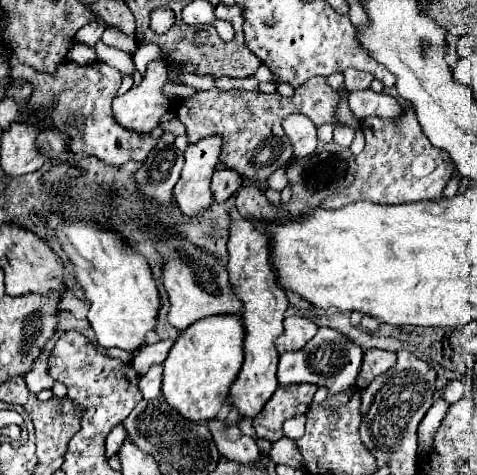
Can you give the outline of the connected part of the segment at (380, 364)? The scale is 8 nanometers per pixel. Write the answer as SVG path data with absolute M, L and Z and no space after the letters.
M368 349L364 353L364 365L360 369L358 387L364 389L376 375L388 371L394 365L396 365L396 353L392 353L392 351L380 351L380 349Z

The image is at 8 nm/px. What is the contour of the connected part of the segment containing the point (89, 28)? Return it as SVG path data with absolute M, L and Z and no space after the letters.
M104 21L88 23L88 25L84 25L82 29L78 29L78 33L76 33L76 41L78 41L78 43L84 43L84 45L94 47L94 45L96 45L96 41L102 37L104 29L106 29Z

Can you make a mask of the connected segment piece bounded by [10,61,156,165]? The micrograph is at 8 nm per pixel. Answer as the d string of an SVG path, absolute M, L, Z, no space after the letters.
M64 61L58 65L56 73L40 73L28 65L14 63L10 69L14 83L22 85L30 81L32 95L28 102L28 112L35 112L36 117L50 127L62 129L68 135L68 147L74 153L94 155L110 165L120 165L130 159L146 161L150 151L156 147L156 139L148 133L130 133L126 127L118 125L112 115L112 99L116 97L122 85L122 73L102 61L90 65L78 65Z

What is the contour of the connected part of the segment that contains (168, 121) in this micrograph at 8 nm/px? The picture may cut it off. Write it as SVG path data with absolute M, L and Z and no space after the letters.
M166 113L164 121L162 121L162 129L168 131L168 133L174 133L174 135L184 135L186 133L184 123L174 113Z

